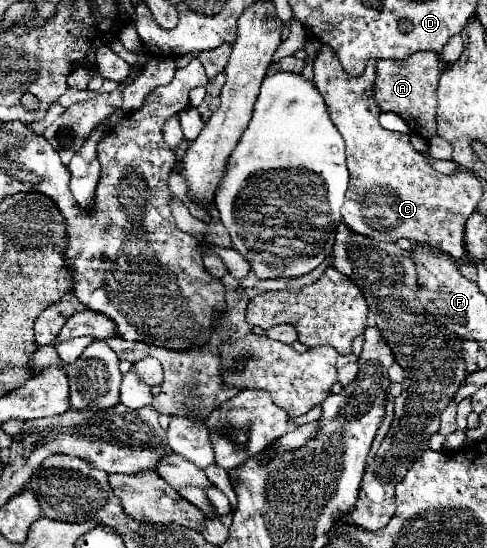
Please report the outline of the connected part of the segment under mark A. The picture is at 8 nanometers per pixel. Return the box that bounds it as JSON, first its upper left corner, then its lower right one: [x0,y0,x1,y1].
[373,53,451,159]

